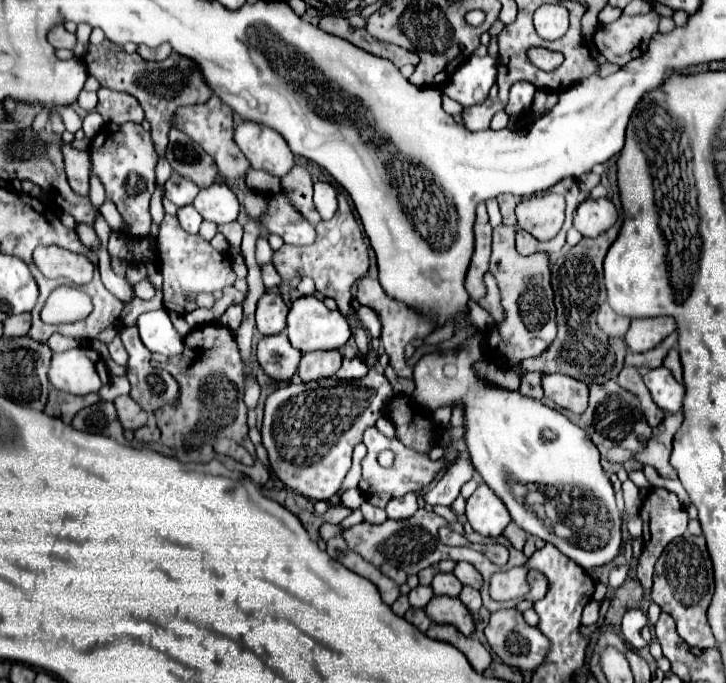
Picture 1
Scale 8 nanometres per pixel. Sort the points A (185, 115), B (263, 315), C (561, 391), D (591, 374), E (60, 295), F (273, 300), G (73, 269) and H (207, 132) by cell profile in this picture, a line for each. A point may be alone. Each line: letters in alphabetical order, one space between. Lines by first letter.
A H
B F
C
D
E
G

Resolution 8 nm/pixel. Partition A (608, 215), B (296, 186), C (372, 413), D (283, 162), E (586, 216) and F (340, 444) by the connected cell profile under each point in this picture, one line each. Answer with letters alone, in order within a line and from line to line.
A E
B
C F
D

